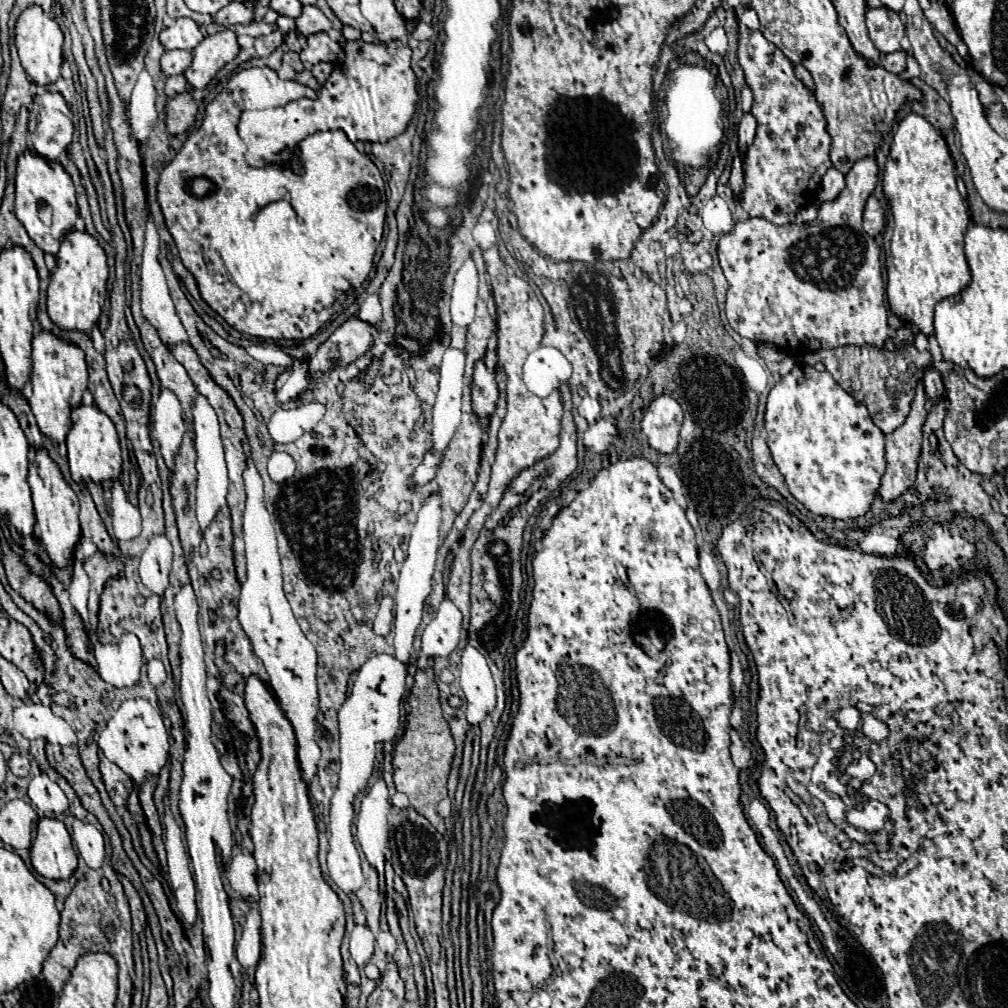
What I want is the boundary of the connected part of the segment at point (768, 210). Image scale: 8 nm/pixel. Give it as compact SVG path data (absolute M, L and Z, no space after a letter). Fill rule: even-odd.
M742 27L738 61L744 69L746 83L754 91L752 115L758 121L756 137L744 159L740 205L750 217L764 217L774 225L786 225L796 219L802 205L816 201L820 179L832 167L828 157L832 139L814 93L794 75L788 57L760 31Z

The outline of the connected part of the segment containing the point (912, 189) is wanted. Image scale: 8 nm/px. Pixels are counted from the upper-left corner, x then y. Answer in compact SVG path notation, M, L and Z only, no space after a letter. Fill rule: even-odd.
M910 113L898 125L894 135L890 155L884 171L884 197L888 203L888 225L884 231L884 251L886 251L886 271L888 271L888 303L890 311L924 333L926 337L934 335L932 317L934 307L944 297L954 297L968 287L970 267L964 257L964 235L970 225L968 203L960 197L956 187L954 159L948 151L944 137L920 115Z

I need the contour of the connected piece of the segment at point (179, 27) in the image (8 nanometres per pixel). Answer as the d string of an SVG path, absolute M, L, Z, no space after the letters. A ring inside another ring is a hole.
M188 17L176 19L176 23L172 27L166 27L160 33L160 43L166 49L186 49L186 51L192 51L202 39L204 39L204 35L200 33L198 25L192 19L188 19Z

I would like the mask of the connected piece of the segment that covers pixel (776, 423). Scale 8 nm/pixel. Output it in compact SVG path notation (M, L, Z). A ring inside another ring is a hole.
M796 365L786 377L782 377L768 393L766 413L764 413L766 443L772 459L784 481L808 511L824 519L858 519L866 515L880 493L880 477L884 475L884 433L874 425L864 403L856 401L848 391L844 391L828 371L816 371L810 365Z

